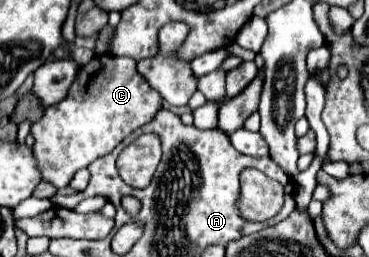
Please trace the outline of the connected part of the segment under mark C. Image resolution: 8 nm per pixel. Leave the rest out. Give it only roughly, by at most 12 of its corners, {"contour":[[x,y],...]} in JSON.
{"contour":[[97,55],[31,127],[43,181],[147,125],[163,97],[135,59]]}

